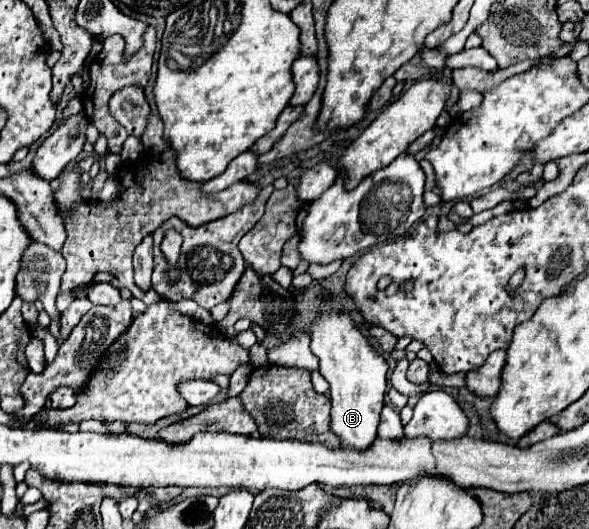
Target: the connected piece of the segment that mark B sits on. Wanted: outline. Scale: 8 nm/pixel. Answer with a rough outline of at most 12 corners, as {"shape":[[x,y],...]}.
{"shape":[[324,305],[310,349],[330,383],[332,431],[368,449],[386,359],[352,317]]}

